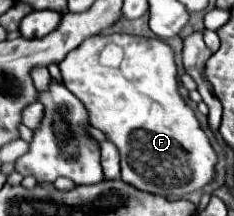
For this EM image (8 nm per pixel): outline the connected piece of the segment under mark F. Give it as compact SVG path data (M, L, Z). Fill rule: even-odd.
M126 33L94 35L84 39L72 53L68 53L68 57L64 57L64 61L60 63L60 71L64 77L64 85L86 107L90 125L100 129L106 135L106 139L118 147L122 181L146 193L172 193L180 199L188 197L194 191L202 191L204 185L214 181L218 155L210 145L208 135L200 127L192 107L178 93L178 67L170 45L166 45L160 39L148 39Z

